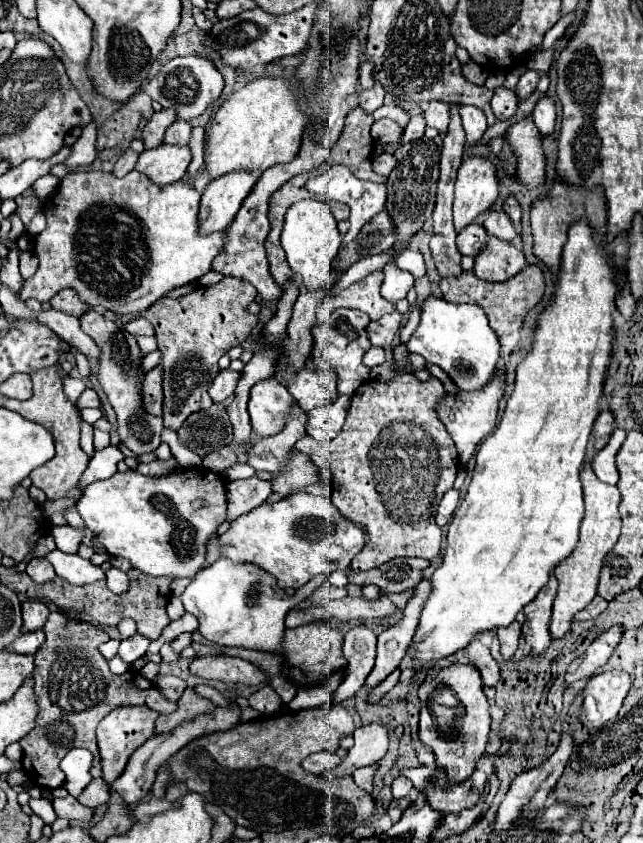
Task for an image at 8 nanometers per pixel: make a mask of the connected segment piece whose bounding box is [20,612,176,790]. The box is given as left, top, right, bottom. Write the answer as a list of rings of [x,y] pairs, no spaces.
[[[52,612],[44,624],[46,640],[34,654],[34,680],[36,680],[36,700],[38,700],[38,718],[34,730],[30,730],[22,740],[22,766],[30,782],[42,788],[60,786],[60,760],[68,754],[72,746],[88,748],[94,756],[92,776],[102,776],[100,754],[96,746],[96,726],[98,722],[114,708],[124,704],[142,704],[150,706],[160,714],[170,714],[176,710],[176,704],[162,698],[158,688],[146,680],[138,670],[116,676],[110,672],[106,658],[100,654],[98,644],[110,640],[110,636],[90,624],[80,620],[70,620],[66,614]]]

